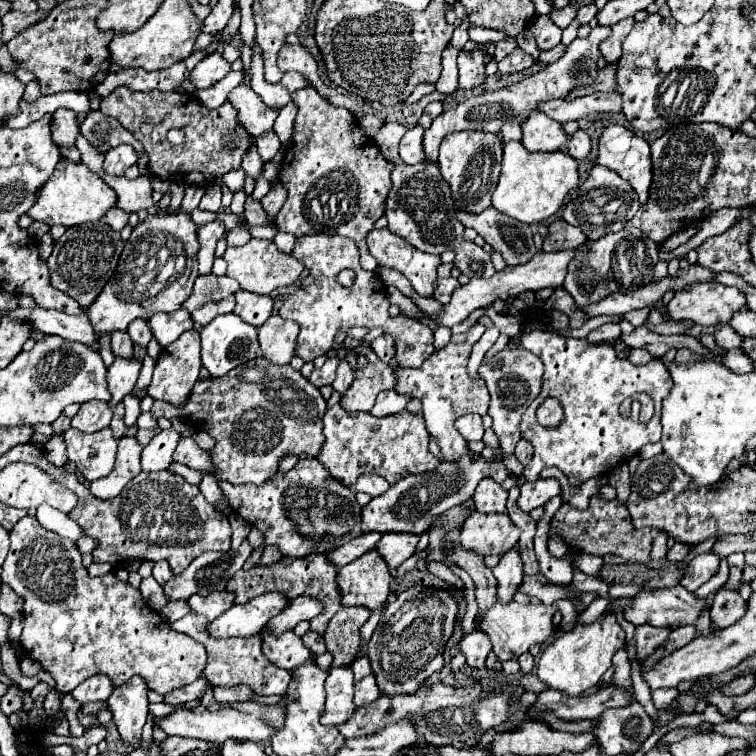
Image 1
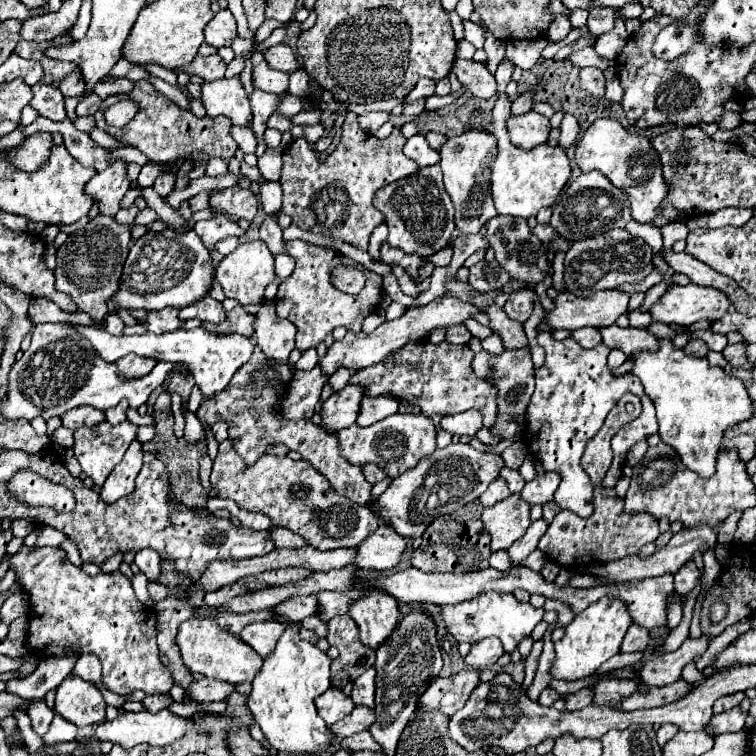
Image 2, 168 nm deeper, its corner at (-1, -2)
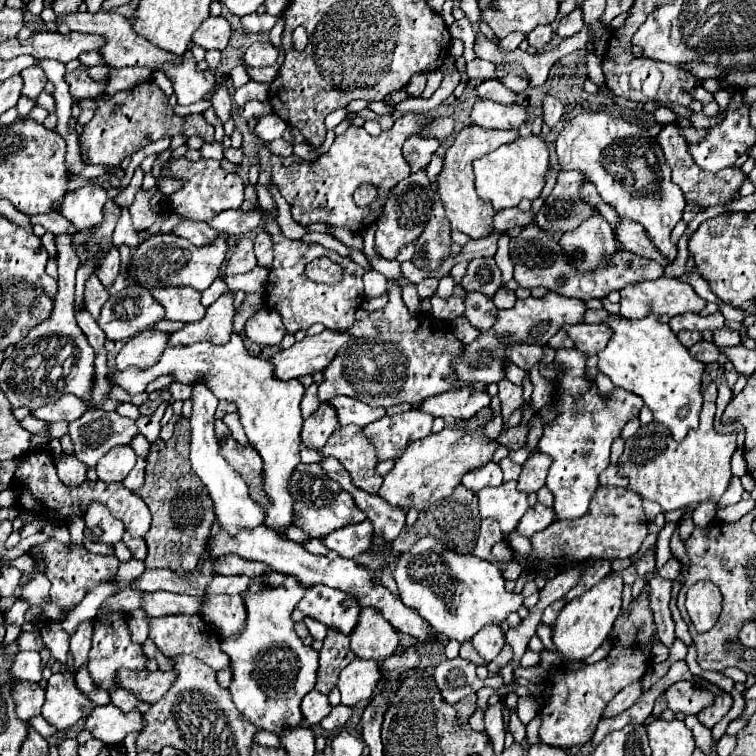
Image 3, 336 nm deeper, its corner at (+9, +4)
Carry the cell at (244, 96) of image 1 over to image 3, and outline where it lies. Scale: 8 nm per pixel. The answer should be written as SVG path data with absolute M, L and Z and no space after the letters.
M186 51L180 65L164 65L162 71L172 79L180 105L206 101L210 95L214 95L218 85L212 71L196 71L196 61L190 51Z

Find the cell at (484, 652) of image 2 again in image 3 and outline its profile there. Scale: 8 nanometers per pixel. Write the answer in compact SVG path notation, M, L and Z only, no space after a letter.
M488 625L484 627L482 631L478 631L474 637L472 637L472 645L474 649L486 659L486 661L492 661L500 649L504 647L506 639L502 635L502 629L498 625Z

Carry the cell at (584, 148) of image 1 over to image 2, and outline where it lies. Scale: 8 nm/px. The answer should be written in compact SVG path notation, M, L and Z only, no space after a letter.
M564 113L564 119L562 119L562 123L560 123L560 139L558 139L560 147L566 149L566 147L574 145L578 133L580 133L580 127L578 127L576 117L570 115L570 113Z

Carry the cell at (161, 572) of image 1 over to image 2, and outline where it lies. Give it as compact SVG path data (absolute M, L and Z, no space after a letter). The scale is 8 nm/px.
M140 549L134 557L134 563L150 581L158 579L158 575L160 575L160 555L156 551Z

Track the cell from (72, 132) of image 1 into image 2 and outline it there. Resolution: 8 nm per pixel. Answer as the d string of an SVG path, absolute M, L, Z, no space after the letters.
M36 83L32 87L34 99L30 101L30 107L34 107L40 115L52 119L52 121L64 121L66 111L64 111L64 95L60 93L58 87L46 85L46 83Z

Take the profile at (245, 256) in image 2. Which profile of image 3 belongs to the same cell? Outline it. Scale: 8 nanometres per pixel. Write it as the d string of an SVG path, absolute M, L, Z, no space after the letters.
M242 237L240 241L236 241L236 245L232 247L230 259L222 267L222 279L230 277L230 275L238 275L238 273L248 273L256 265L258 265L258 261L256 261L256 255L252 249L252 239Z

